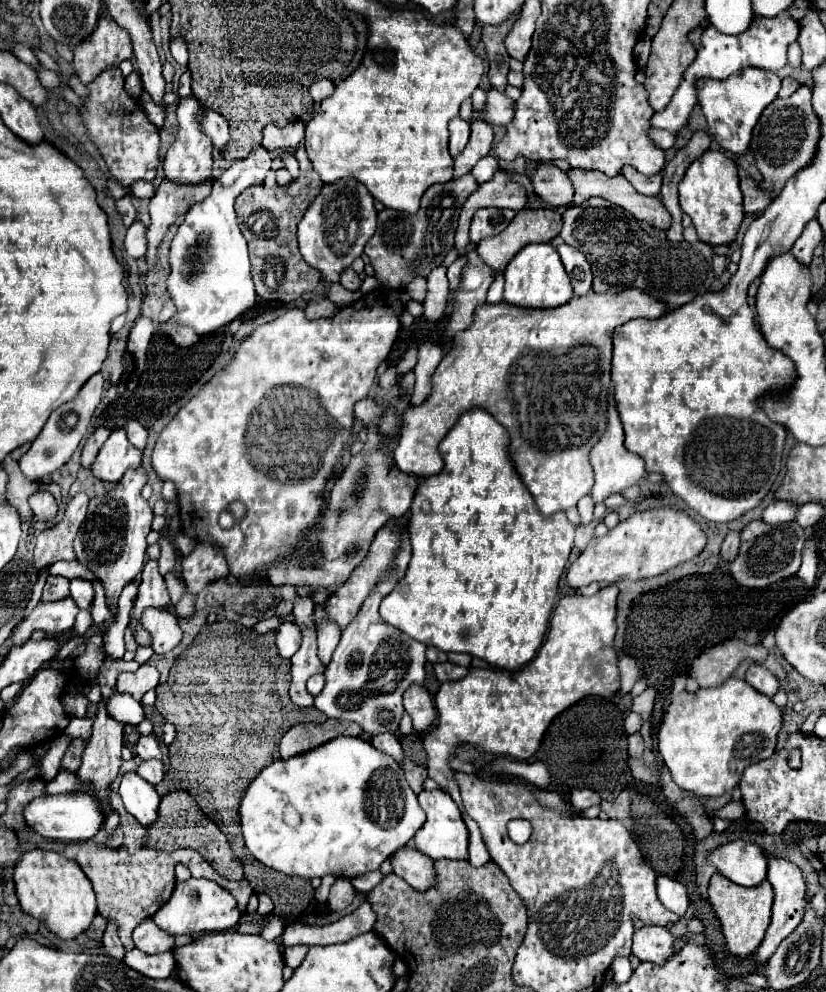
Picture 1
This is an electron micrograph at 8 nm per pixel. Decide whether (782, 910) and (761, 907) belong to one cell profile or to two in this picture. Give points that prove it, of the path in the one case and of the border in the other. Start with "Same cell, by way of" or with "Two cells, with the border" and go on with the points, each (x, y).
Two cells, with the border (752, 957), (761, 945), (772, 918), (774, 892), (771, 883), (767, 879)

